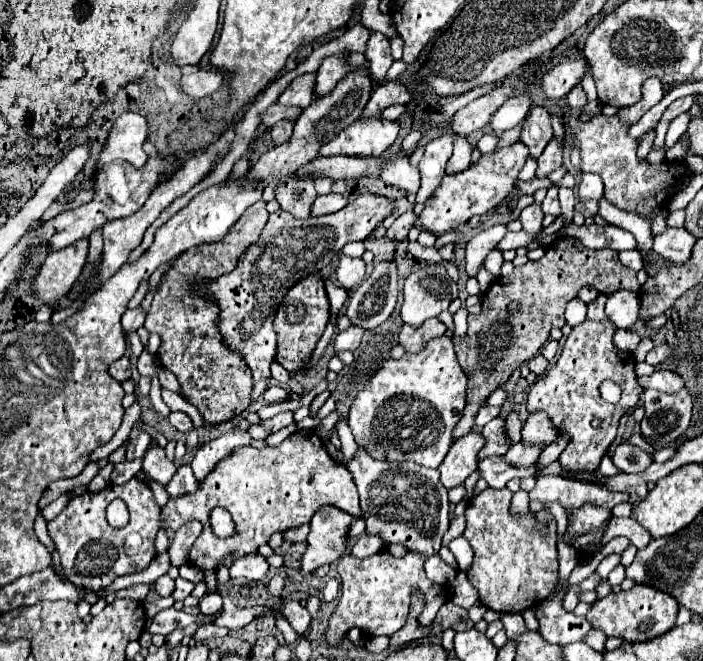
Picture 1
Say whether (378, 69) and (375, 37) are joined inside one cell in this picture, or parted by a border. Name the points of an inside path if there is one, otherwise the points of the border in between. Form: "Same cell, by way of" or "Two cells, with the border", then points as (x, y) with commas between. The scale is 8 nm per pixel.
Same cell, by way of (377, 53)

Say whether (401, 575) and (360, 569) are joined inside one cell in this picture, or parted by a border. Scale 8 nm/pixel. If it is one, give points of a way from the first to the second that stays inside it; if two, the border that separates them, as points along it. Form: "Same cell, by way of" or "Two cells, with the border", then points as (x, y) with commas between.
Same cell, by way of (380, 573)

